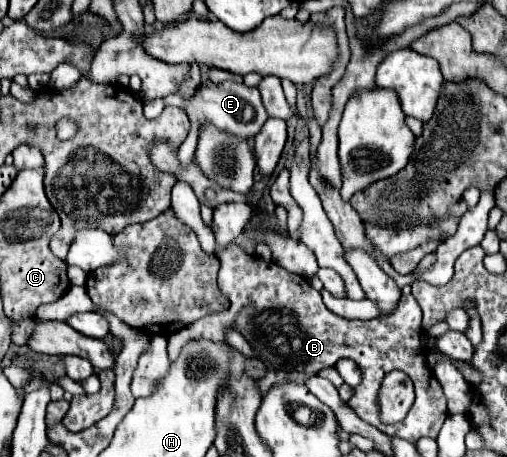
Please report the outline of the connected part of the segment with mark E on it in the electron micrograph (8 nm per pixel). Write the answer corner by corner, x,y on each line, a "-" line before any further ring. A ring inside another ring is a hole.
207,81
207,83
201,83
193,91
191,97
183,97
183,95
175,93
175,95
165,97
165,103
181,107
190,120
190,131
178,150
179,160
185,166
191,163
194,156
198,129
201,125
211,123
211,125
215,125
217,129
221,129
229,135
235,135
235,137
241,137
241,139
251,139
261,131
261,127
265,125
265,121
269,117
263,103
261,103
259,91
255,87
247,87
245,83
235,83
235,81
223,81
219,85

